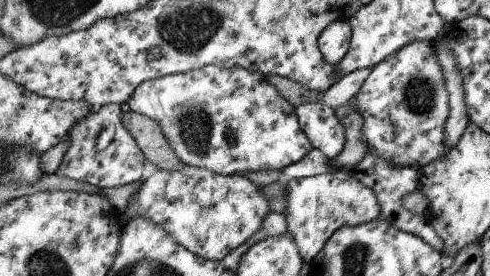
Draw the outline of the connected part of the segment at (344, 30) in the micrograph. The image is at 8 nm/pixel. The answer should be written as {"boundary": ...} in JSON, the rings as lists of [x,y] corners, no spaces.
{"boundary":[[[337,20],[332,23],[320,36],[319,47],[325,62],[336,65],[350,47],[352,30],[348,20]]]}

